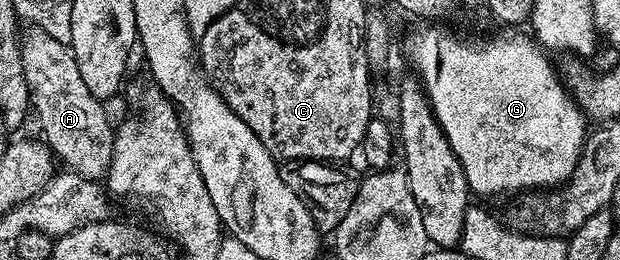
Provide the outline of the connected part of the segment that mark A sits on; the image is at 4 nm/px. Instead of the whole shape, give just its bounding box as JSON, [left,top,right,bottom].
[20,27,115,180]

